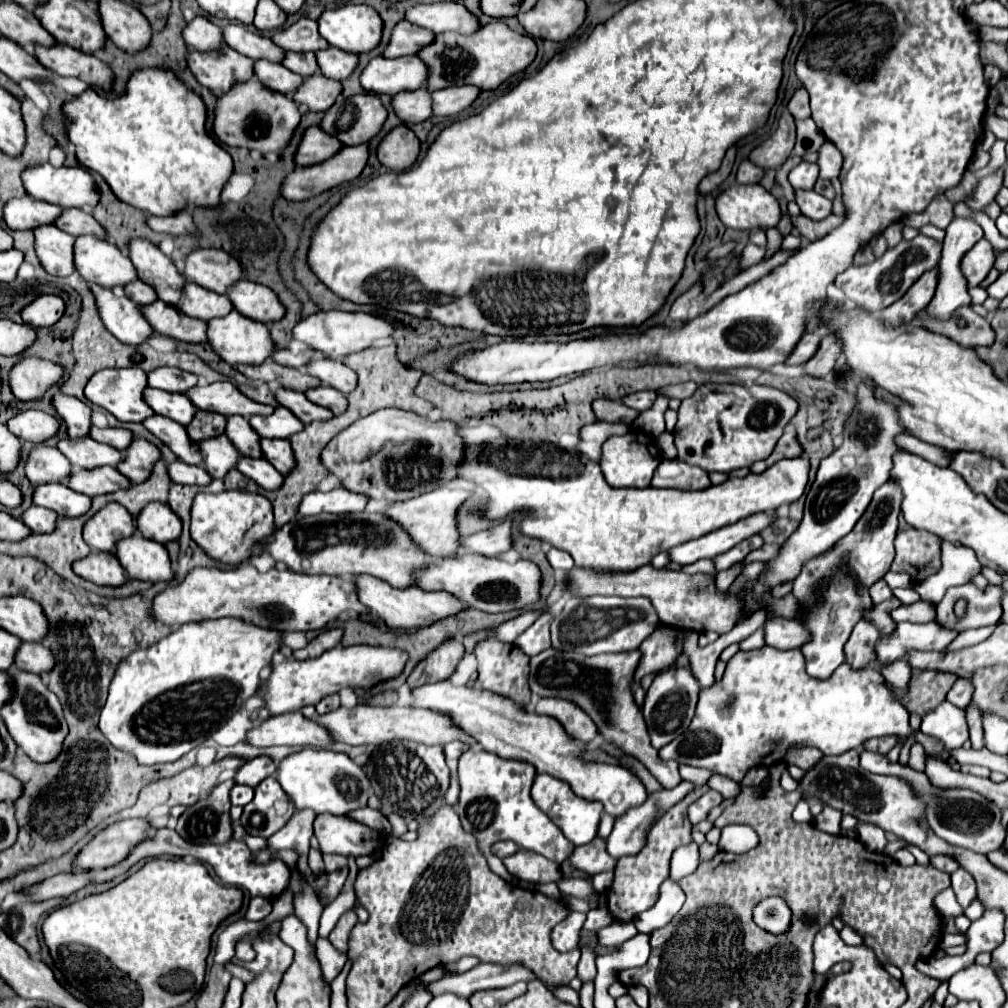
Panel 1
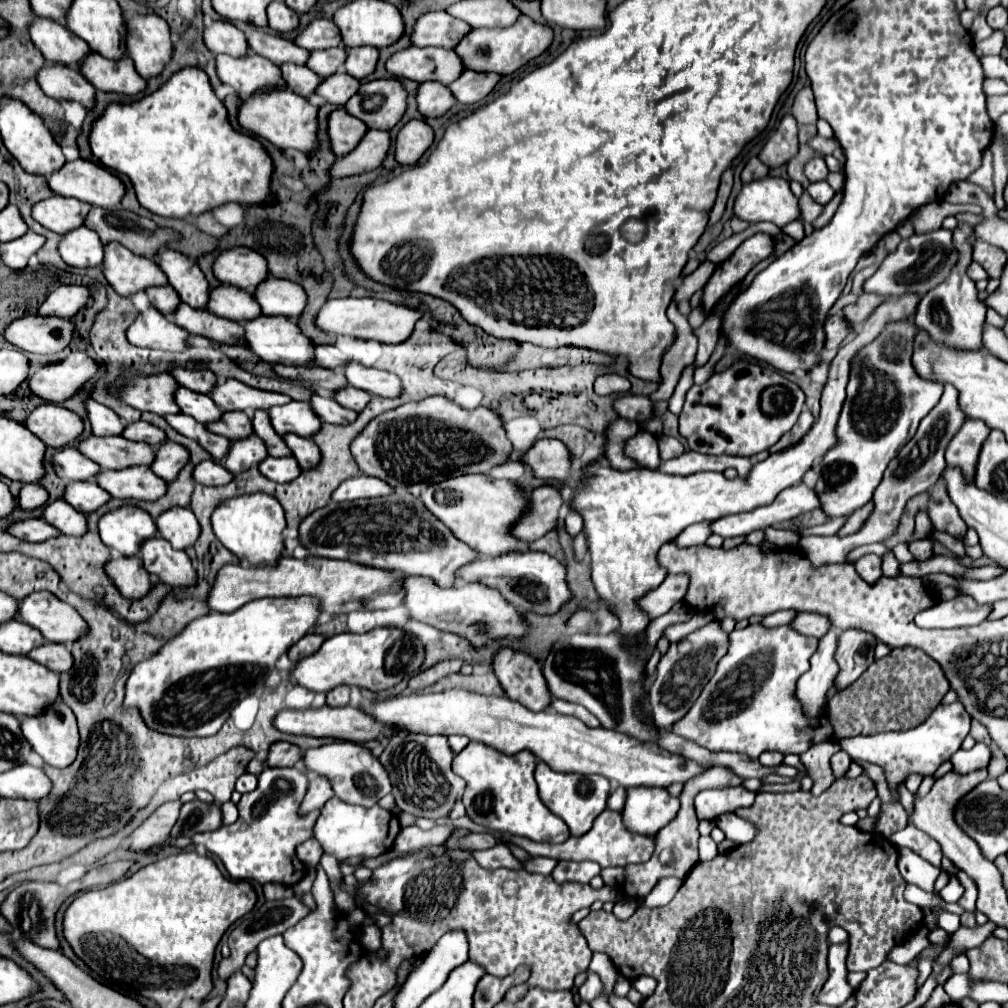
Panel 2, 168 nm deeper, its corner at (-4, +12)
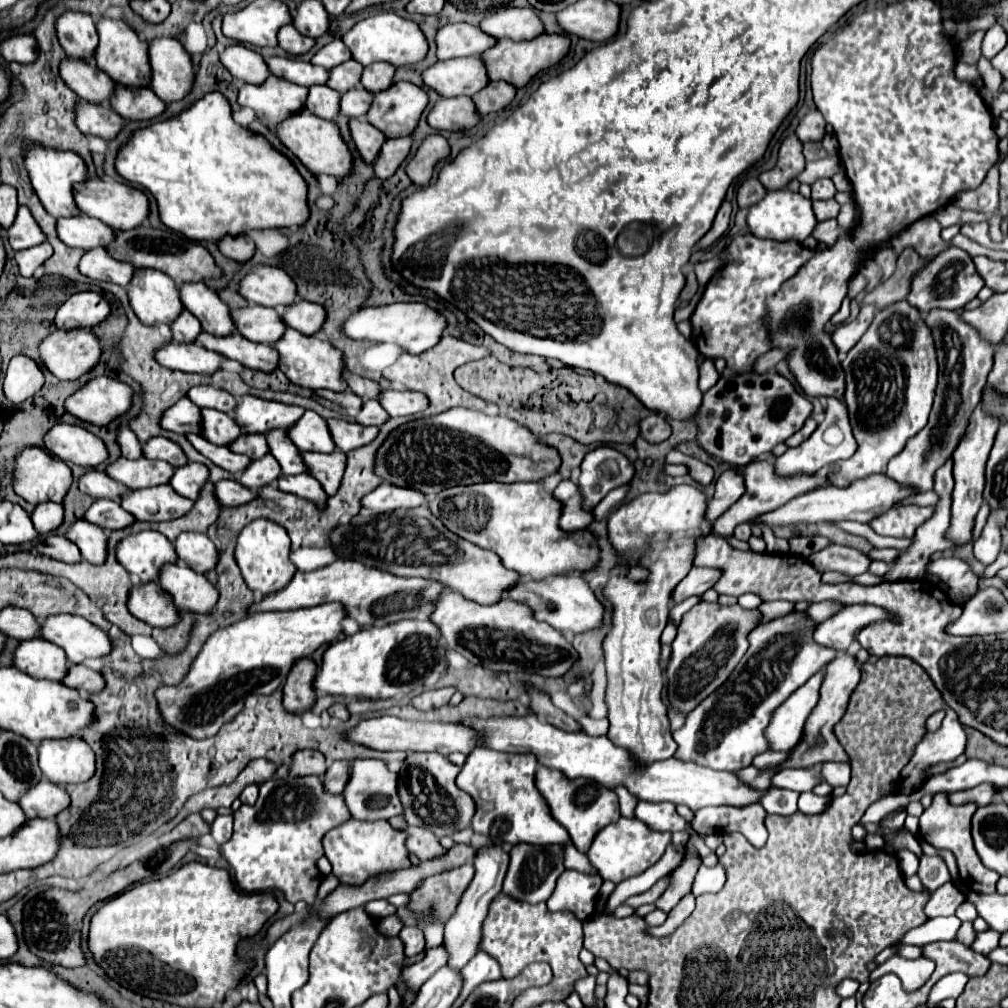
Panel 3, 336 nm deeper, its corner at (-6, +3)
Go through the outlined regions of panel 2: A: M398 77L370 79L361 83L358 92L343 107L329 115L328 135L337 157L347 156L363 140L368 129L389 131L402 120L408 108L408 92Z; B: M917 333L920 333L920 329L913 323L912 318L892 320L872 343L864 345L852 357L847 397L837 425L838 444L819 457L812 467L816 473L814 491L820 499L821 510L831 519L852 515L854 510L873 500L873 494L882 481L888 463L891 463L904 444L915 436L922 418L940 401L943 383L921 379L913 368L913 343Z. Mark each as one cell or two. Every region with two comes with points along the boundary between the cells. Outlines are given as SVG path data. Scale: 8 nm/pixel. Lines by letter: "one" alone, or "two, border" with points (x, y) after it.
A: two, border (342, 107), (351, 115), (361, 119), (369, 128)
B: one

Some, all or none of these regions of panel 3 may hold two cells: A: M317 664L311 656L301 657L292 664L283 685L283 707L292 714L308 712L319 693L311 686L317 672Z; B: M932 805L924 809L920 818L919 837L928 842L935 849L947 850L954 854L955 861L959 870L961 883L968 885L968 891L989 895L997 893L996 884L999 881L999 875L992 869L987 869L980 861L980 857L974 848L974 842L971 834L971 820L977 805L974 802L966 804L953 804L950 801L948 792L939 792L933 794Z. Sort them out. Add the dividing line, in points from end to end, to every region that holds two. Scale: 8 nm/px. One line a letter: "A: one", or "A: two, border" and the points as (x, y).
A: one
B: one

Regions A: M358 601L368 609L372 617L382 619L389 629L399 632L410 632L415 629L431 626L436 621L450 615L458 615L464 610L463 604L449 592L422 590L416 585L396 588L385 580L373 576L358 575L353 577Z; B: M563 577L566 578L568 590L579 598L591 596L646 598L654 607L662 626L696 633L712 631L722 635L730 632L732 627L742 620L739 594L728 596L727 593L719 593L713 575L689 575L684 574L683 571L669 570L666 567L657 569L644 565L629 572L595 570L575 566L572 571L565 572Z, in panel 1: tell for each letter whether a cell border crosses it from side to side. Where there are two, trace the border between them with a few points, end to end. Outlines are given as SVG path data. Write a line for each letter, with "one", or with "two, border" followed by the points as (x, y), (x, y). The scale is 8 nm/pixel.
A: one
B: one

